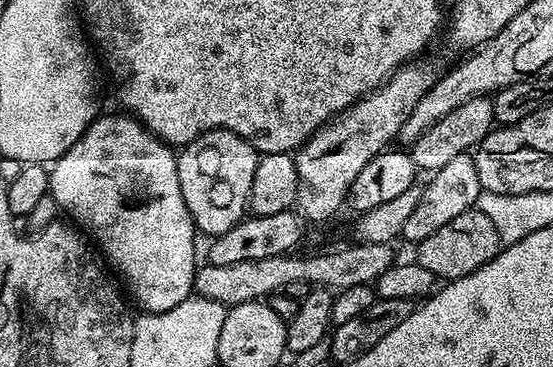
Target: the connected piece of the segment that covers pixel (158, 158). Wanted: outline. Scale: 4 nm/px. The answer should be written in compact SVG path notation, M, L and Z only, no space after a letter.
M116 111L113 117L104 116L97 116L78 143L74 143L74 147L70 147L70 151L63 153L51 166L48 178L50 196L56 201L61 214L69 213L73 218L68 217L89 238L92 236L96 240L105 259L124 280L123 288L132 292L131 300L136 300L144 313L170 311L170 307L178 307L178 303L193 292L198 268L198 230L186 207L186 199L182 199L177 154L173 146L165 145L160 138L149 133L135 117L120 111Z

